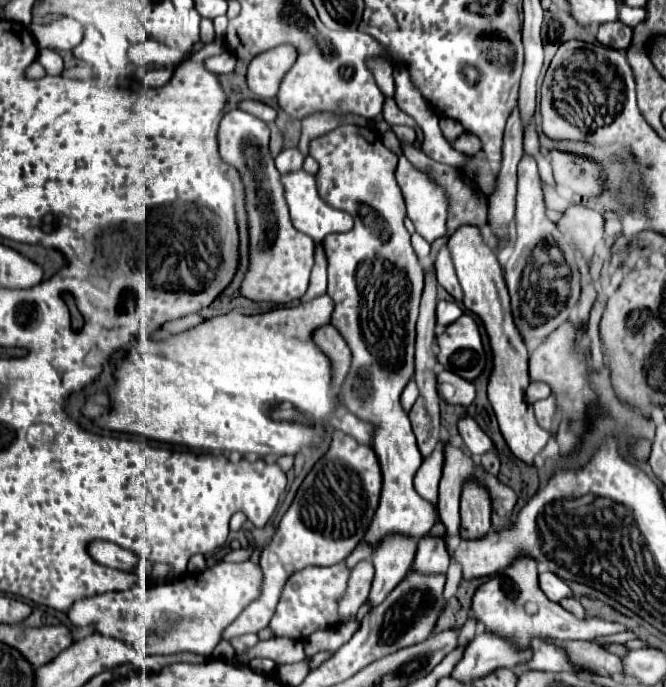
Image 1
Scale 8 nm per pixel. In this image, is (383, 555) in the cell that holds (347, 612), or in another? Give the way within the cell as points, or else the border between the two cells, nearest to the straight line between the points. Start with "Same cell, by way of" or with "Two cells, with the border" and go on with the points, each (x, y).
Two cells, with the border (365, 604), (375, 575), (375, 569), (373, 566), (373, 561), (371, 559)

